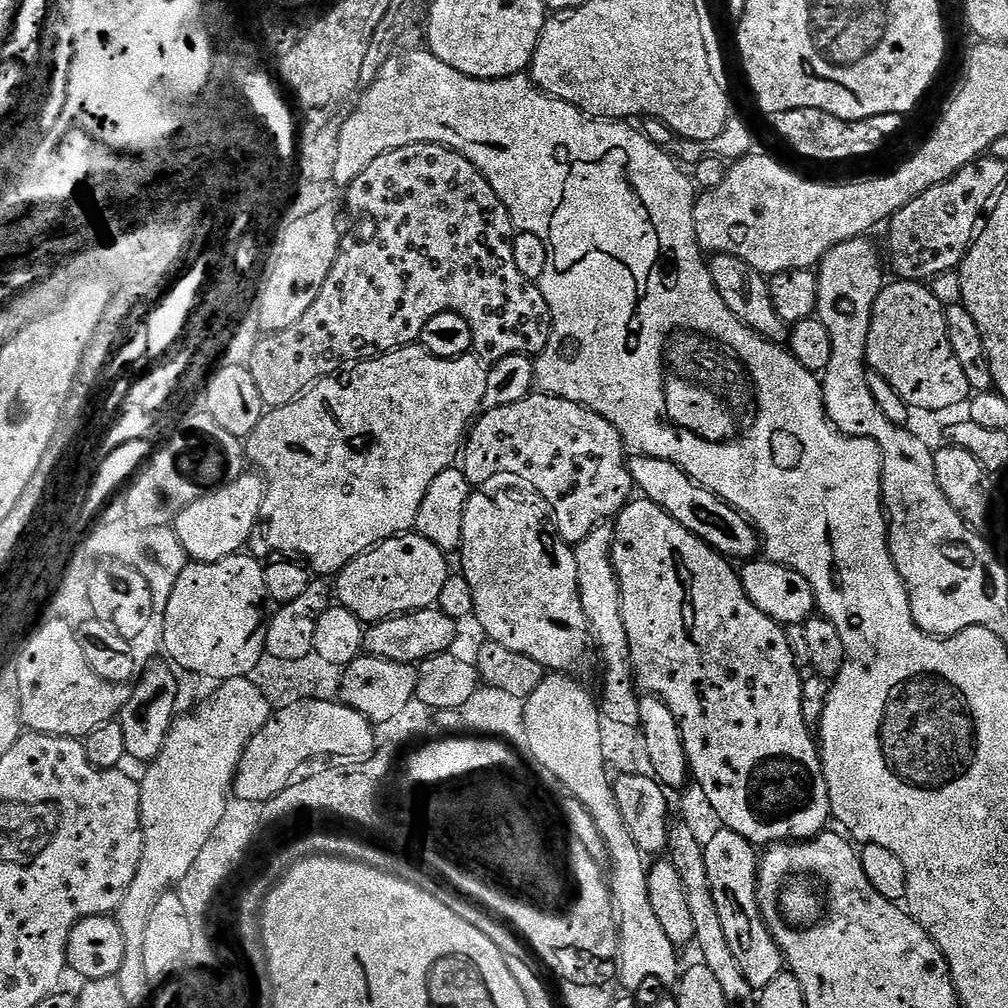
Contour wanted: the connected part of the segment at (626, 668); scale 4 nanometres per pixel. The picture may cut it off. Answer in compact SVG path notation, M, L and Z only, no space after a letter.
M605 522L599 524L592 533L590 533L582 543L575 545L576 561L578 562L578 584L580 593L582 594L582 604L588 615L588 623L591 631L594 633L594 640L600 643L600 656L604 659L604 700L602 696L602 716L603 719L609 719L613 722L622 722L623 725L640 727L640 715L638 714L638 706L640 705L641 693L638 691L636 682L636 671L632 668L632 659L630 658L630 642L626 636L626 622L622 620L622 598L620 597L620 579L616 576L616 567L612 564L612 540L616 537L615 527L611 523Z

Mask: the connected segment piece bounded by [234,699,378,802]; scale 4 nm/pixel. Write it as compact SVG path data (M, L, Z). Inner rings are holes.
M335 699L299 701L273 714L246 746L234 781L235 799L250 802L272 799L293 782L295 772L303 764L319 756L368 758L377 748L377 729L358 710Z

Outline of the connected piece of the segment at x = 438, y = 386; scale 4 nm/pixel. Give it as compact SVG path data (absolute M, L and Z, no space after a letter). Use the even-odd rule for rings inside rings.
M409 346L397 348L395 352L378 356L374 360L359 361L351 372L352 377L345 384L340 381L340 378L319 380L314 387L309 388L294 402L281 408L265 411L257 428L254 429L251 436L247 437L247 459L251 463L253 460L261 468L257 469L262 473L266 485L260 511L260 523L257 524L250 541L251 555L264 558L268 548L273 548L276 554L283 554L288 558L303 558L317 577L332 578L340 573L347 564L354 562L354 558L358 558L362 553L377 548L382 542L391 540L393 536L411 533L416 527L418 506L422 506L422 498L426 498L426 490L430 490L430 482L434 482L434 478L438 478L438 474L442 474L442 470L451 468L457 463L462 452L462 445L470 431L470 425L481 415L484 408L488 368L485 361L475 354L458 358L438 358L424 348Z

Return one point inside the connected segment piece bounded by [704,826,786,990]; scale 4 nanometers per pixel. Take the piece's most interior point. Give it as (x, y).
(731, 860)

